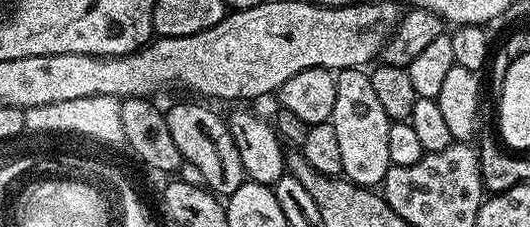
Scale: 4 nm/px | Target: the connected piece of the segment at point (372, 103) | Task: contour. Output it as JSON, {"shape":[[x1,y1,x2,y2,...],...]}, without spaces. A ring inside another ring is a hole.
{"shape":[[348,69,336,74,337,105,333,105,333,113,329,122,337,129,337,145,341,149,341,165,343,175,359,187,378,188,382,184,385,173,391,168,389,161,389,129,393,120,381,109,381,100,374,93,371,76,363,69]]}

